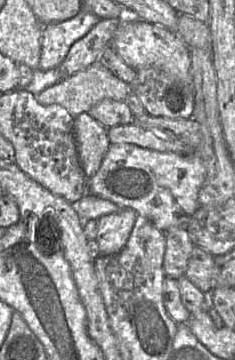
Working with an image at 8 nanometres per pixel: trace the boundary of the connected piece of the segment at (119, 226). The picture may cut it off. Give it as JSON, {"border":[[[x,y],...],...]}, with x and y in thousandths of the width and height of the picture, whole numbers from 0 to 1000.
{"border":[[[553,578],[430,600],[409,667],[430,708],[485,708],[536,681],[591,594]]]}

